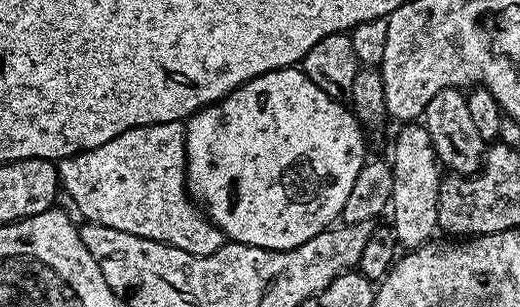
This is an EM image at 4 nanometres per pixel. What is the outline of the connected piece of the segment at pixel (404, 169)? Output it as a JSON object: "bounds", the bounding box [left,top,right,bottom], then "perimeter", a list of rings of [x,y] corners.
{"bounds":[390,122,442,250],"perimeter":[[[408,122],[401,126],[390,157],[393,170],[390,224],[399,245],[413,250],[427,243],[433,237],[433,232],[437,231],[442,170],[425,127],[418,122]]]}

